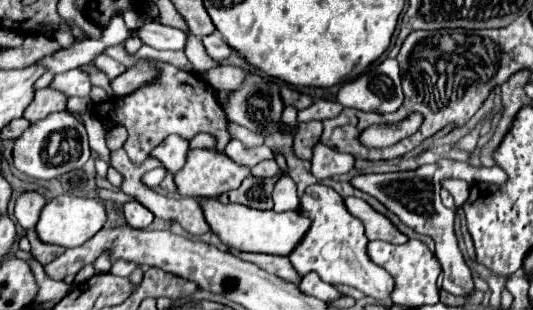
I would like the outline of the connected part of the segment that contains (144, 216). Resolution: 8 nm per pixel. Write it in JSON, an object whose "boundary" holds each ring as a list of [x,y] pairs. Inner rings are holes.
{"boundary":[[[127,202],[123,204],[123,212],[127,218],[127,224],[131,228],[147,228],[153,222],[153,214],[139,202]]]}

